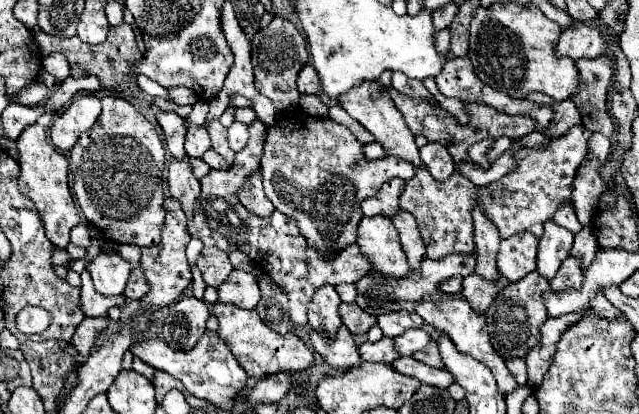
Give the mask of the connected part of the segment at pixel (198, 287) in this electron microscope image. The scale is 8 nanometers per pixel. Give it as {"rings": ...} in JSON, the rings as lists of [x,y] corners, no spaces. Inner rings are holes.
{"rings":[[[191,266],[191,274],[193,274],[193,296],[195,298],[203,298],[203,292],[205,292],[205,282],[203,282],[203,278],[201,278],[201,272],[199,272],[199,268],[197,266]]]}

